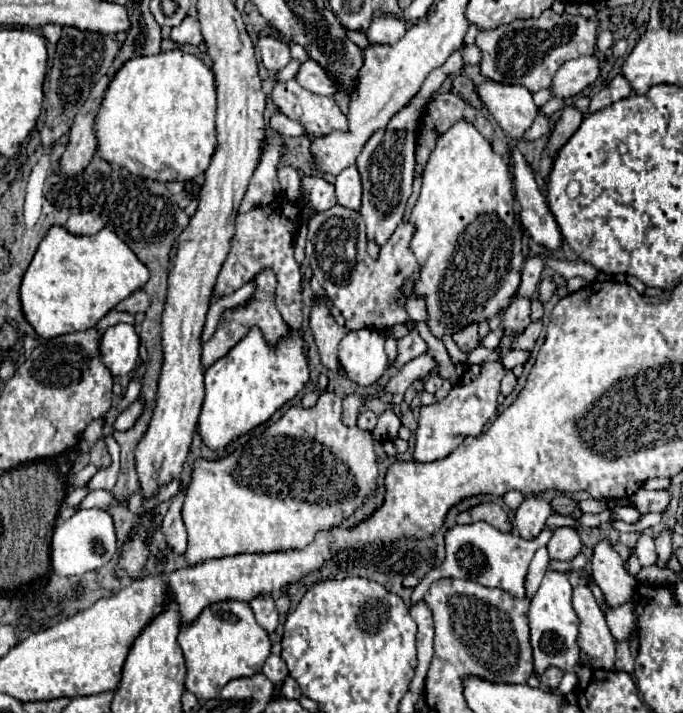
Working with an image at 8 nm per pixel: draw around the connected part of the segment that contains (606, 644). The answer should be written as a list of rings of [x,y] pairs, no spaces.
[[[580,584],[572,592],[572,606],[578,614],[578,646],[580,664],[590,668],[612,670],[616,658],[616,638],[610,634],[604,612],[586,584]]]

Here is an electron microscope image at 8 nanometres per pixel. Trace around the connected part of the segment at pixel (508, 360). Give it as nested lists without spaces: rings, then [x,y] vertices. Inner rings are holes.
[[[512,350],[512,352],[508,352],[508,354],[502,358],[502,364],[506,364],[506,368],[512,370],[512,368],[518,366],[518,364],[524,366],[530,356],[532,356],[532,354],[530,354],[528,350]]]

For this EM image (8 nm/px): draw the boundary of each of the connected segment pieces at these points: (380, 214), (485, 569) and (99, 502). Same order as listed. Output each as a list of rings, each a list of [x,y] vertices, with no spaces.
[[[470,26],[464,36],[462,46],[450,54],[450,58],[446,60],[444,66],[440,66],[428,74],[420,92],[410,100],[408,106],[404,106],[388,122],[386,128],[380,128],[372,134],[372,138],[368,140],[368,144],[364,146],[364,150],[360,152],[360,156],[356,160],[356,168],[362,176],[362,190],[364,190],[360,214],[366,222],[368,238],[376,240],[378,246],[386,244],[386,240],[392,236],[396,226],[402,222],[406,200],[412,194],[412,180],[414,180],[414,170],[416,170],[416,128],[418,128],[418,120],[424,112],[424,106],[430,100],[430,96],[434,94],[434,90],[438,90],[442,86],[442,82],[446,80],[448,74],[456,74],[462,70],[462,66],[464,66],[462,50],[464,50],[464,46],[470,46],[474,42],[476,34],[478,34],[478,28]]]
[[[472,522],[472,524],[456,524],[446,530],[444,542],[446,542],[446,560],[442,562],[438,574],[440,578],[468,578],[472,582],[478,582],[482,586],[496,586],[512,596],[522,598],[524,596],[524,578],[528,564],[534,556],[534,552],[550,540],[552,530],[544,530],[534,540],[524,540],[518,534],[512,532],[500,532],[494,526],[486,522]]]
[[[92,490],[82,502],[80,508],[108,508],[110,504],[114,504],[114,496],[110,496],[108,490]]]

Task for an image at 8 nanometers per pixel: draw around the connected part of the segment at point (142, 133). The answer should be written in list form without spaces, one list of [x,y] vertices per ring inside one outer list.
[[[170,50],[156,56],[140,56],[128,60],[108,86],[102,108],[96,118],[98,152],[110,164],[116,162],[128,172],[160,180],[160,182],[186,182],[204,174],[216,152],[216,76],[198,56]]]

